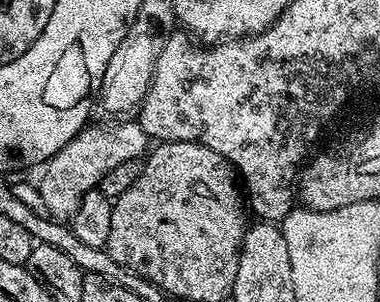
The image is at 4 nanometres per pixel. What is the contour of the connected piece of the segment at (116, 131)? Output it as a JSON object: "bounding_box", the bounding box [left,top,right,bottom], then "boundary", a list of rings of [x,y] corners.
{"bounding_box":[37,119,149,223],"boundary":[[[123,119],[120,121],[123,121],[120,125],[92,124],[90,127],[84,127],[76,137],[69,139],[69,143],[65,143],[65,147],[61,147],[61,151],[57,151],[57,155],[53,155],[45,162],[41,169],[43,178],[38,179],[37,186],[46,216],[62,223],[70,222],[83,208],[84,199],[92,191],[98,190],[101,179],[105,179],[105,175],[109,175],[109,171],[113,171],[113,167],[121,167],[121,163],[126,161],[140,160],[148,152],[149,138],[147,132],[140,127],[138,120]]]}

